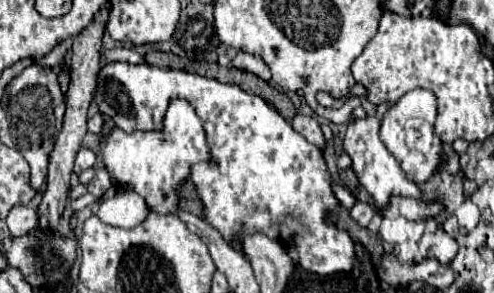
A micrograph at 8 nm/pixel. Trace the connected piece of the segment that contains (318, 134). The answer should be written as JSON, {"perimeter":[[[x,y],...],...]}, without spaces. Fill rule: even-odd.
{"perimeter":[[[296,114],[294,120],[292,120],[292,124],[294,124],[294,130],[300,132],[310,144],[314,144],[318,148],[326,146],[326,140],[324,140],[324,134],[320,130],[320,124],[314,118],[304,116],[304,114]]]}

